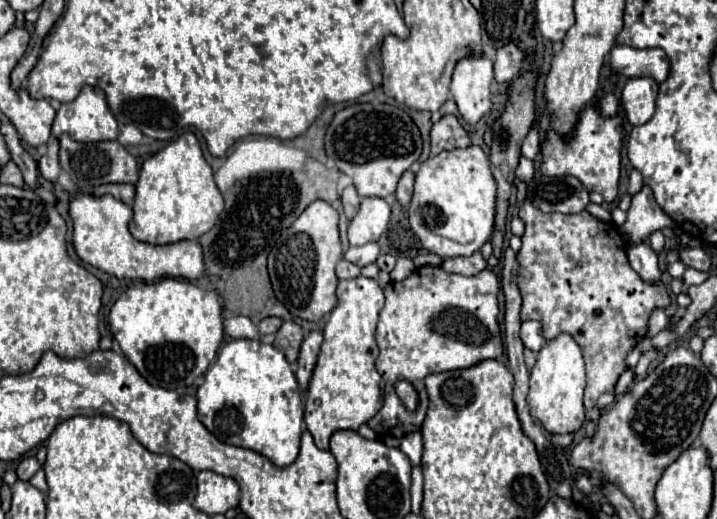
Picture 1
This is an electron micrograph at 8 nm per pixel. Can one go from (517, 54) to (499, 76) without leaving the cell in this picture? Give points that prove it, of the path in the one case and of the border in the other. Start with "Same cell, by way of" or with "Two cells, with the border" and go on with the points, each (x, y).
Same cell, by way of (516, 61)

